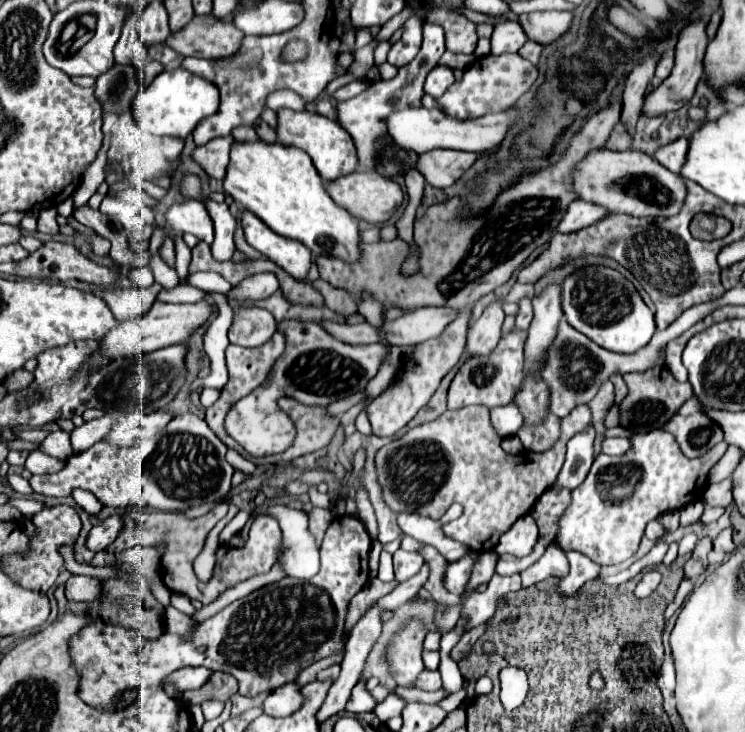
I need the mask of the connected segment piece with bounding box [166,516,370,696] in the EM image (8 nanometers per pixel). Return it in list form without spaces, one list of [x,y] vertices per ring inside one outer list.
[[[336,518],[336,526],[340,530],[334,530],[334,522],[328,526],[328,534],[322,542],[322,566],[320,572],[310,580],[292,580],[284,578],[280,582],[268,584],[250,596],[232,602],[212,618],[200,622],[192,634],[182,640],[178,634],[166,634],[166,658],[176,658],[176,666],[210,666],[210,670],[222,670],[236,676],[240,682],[240,694],[256,696],[262,690],[278,688],[286,682],[294,682],[296,674],[310,666],[312,662],[334,656],[344,652],[344,626],[346,626],[346,612],[348,602],[352,596],[362,590],[368,582],[368,548],[370,540],[362,540],[362,536],[356,532],[360,518]]]

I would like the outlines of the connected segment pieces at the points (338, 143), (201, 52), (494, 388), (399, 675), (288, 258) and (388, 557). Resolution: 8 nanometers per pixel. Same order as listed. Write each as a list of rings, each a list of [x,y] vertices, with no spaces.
[[[282,108],[282,110],[278,110],[278,130],[276,130],[276,134],[278,134],[280,144],[296,146],[296,148],[304,150],[312,158],[312,162],[314,162],[318,174],[322,176],[322,180],[326,180],[326,182],[336,180],[340,176],[348,176],[358,168],[356,146],[354,146],[350,134],[338,122],[334,122],[326,116],[310,114],[306,110],[294,112],[294,110]]]
[[[212,14],[194,16],[180,32],[172,32],[166,44],[182,56],[222,58],[240,48],[244,34],[228,20],[218,20]]]
[[[514,328],[512,332],[500,338],[498,346],[488,356],[468,356],[448,388],[448,410],[456,410],[470,404],[480,404],[486,408],[510,404],[524,376],[524,340],[526,332]]]
[[[418,622],[406,624],[392,640],[392,668],[398,686],[414,688],[416,676],[424,670],[422,662],[422,640],[424,630]]]
[[[244,210],[242,228],[246,234],[246,242],[264,254],[268,260],[278,264],[284,272],[288,272],[296,280],[306,280],[310,272],[310,250],[290,238],[284,238],[272,232],[258,216]]]
[[[382,552],[380,554],[380,570],[378,570],[378,578],[382,582],[390,582],[392,580],[392,554],[388,552]]]

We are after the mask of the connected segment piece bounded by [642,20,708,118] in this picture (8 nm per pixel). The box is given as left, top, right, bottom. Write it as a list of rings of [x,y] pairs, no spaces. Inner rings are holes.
[[[694,20],[686,28],[680,30],[672,74],[658,88],[654,88],[646,96],[644,106],[642,106],[642,114],[654,118],[654,116],[662,116],[662,114],[680,110],[682,106],[686,106],[690,102],[690,98],[692,98],[692,94],[696,90],[696,84],[698,84],[700,76],[702,76],[702,58],[704,58],[704,50],[706,50],[706,44],[708,44],[706,24],[708,24],[708,20]]]

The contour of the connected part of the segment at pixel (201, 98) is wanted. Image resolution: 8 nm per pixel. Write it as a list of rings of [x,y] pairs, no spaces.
[[[174,68],[174,70],[164,70],[158,74],[148,88],[144,88],[132,106],[132,114],[136,124],[156,136],[180,136],[186,138],[196,124],[202,118],[212,116],[220,106],[220,94],[216,84],[204,80],[202,76],[196,76],[188,72],[186,68]]]

